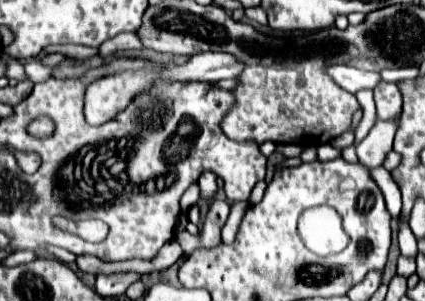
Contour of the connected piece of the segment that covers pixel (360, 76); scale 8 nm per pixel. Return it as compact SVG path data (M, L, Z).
M335 65L333 69L329 69L329 75L337 81L337 85L341 85L349 93L357 93L363 89L375 89L381 83L379 73L355 69L349 65Z

